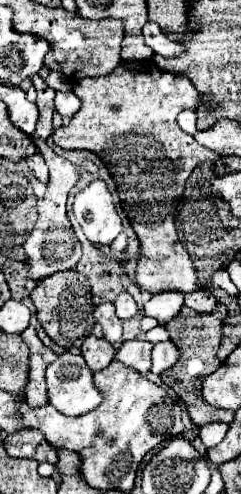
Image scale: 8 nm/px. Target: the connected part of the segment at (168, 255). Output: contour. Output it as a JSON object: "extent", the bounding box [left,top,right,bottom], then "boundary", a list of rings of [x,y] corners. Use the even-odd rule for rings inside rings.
{"extent":[53,60,219,292],"boundary":[[[151,60],[145,62],[123,62],[119,68],[115,68],[107,76],[95,76],[95,78],[83,78],[77,84],[73,84],[73,92],[81,98],[81,110],[71,118],[67,126],[61,126],[53,132],[53,142],[67,150],[91,150],[95,152],[107,166],[109,174],[113,176],[121,206],[135,230],[135,234],[141,240],[141,258],[137,264],[137,284],[149,292],[163,292],[163,290],[179,290],[179,292],[197,292],[201,290],[201,284],[197,280],[197,270],[191,264],[189,254],[185,252],[177,228],[175,228],[175,210],[179,202],[165,202],[165,180],[169,182],[181,182],[181,176],[173,176],[173,170],[179,174],[191,174],[193,168],[201,160],[217,160],[219,154],[203,148],[197,144],[197,140],[191,134],[185,134],[177,124],[177,114],[183,110],[197,110],[201,102],[209,102],[207,96],[201,96],[197,88],[193,88],[193,82],[187,76],[173,74],[173,72],[161,72]],[[161,150],[165,152],[165,158],[169,160],[169,166],[161,168]]]}

